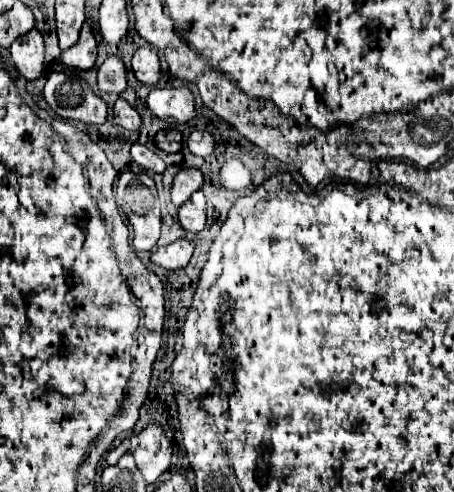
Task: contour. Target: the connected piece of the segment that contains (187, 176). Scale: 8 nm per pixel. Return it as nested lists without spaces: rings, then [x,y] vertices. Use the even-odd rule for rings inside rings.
[[[184,168],[174,176],[174,184],[172,184],[172,202],[176,206],[182,206],[192,192],[200,190],[204,184],[204,174],[198,168]]]

